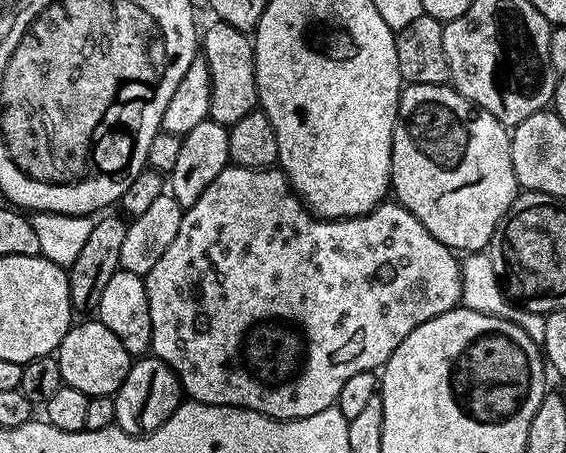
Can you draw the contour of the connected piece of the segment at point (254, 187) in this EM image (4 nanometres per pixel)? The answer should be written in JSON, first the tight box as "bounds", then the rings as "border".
{"bounds":[144,165,462,419],"border":[[[229,165],[206,185],[206,193],[186,208],[178,233],[170,241],[170,249],[158,257],[158,265],[150,269],[144,279],[146,297],[150,301],[150,325],[152,326],[151,354],[161,359],[178,377],[183,394],[189,400],[223,407],[245,407],[272,419],[301,419],[314,417],[335,404],[342,385],[354,377],[354,373],[376,371],[383,368],[388,358],[426,321],[442,313],[452,311],[462,303],[461,260],[438,237],[430,237],[426,225],[414,217],[402,204],[395,201],[379,203],[368,215],[357,219],[321,219],[312,214],[299,195],[292,190],[284,172],[276,167],[237,167]]]}

